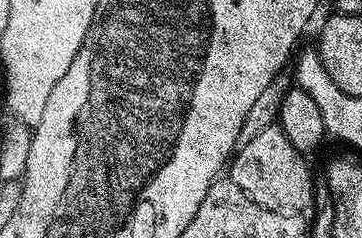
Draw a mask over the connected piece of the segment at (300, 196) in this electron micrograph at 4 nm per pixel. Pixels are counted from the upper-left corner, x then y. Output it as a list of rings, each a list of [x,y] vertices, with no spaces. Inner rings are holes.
[[[276,124],[262,132],[252,134],[249,139],[248,143],[245,141],[235,151],[234,157],[231,159],[232,182],[238,184],[238,188],[242,188],[242,192],[246,192],[246,196],[250,196],[250,200],[254,200],[254,204],[258,204],[262,208],[281,212],[303,211],[303,206],[308,206],[312,202],[312,174],[308,171],[307,164],[304,163],[307,162],[305,155],[300,154],[298,148],[294,148],[294,144],[290,144],[290,140],[286,140],[286,136]]]

